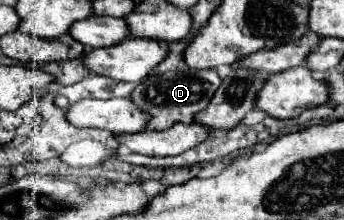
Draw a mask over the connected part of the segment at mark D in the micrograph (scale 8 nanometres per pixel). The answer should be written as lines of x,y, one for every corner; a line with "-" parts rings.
179,67
177,71
167,71
163,75
155,75
155,77
141,81
133,89
131,99
133,103
137,103
137,107
141,107
141,111
151,115
147,129
165,131
173,127
175,123
193,123
193,115
207,107
207,103
211,101
219,85
221,85
221,79
215,69
197,71
197,69

